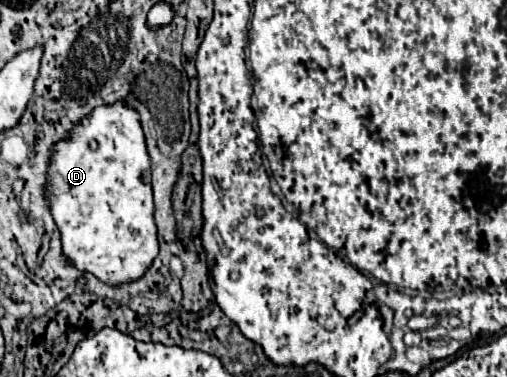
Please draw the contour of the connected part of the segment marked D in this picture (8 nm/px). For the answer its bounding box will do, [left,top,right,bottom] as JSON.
[47,102,157,286]

